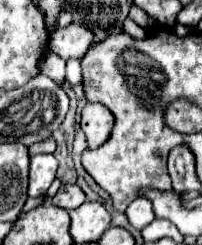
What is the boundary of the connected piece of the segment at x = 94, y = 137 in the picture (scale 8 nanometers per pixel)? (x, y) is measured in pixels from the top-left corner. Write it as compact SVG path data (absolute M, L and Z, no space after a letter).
M86 104L82 110L82 132L86 134L88 140L88 148L98 148L102 146L114 126L114 118L112 112L102 106L102 104Z

